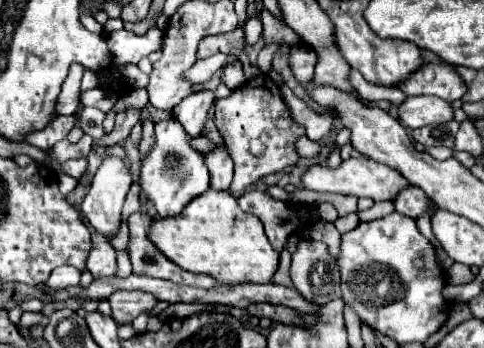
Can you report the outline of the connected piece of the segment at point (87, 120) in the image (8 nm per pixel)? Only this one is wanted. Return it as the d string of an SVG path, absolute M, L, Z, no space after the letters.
M84 108L82 110L82 114L80 114L80 126L82 126L82 130L86 132L86 134L90 134L94 140L100 140L100 138L104 138L108 132L104 130L104 126L102 126L102 122L104 122L104 112L102 110L98 110L98 108Z

